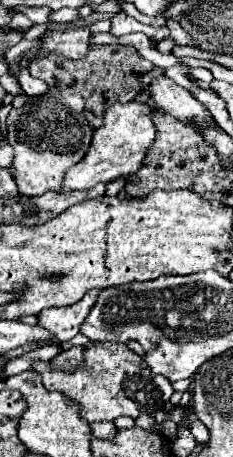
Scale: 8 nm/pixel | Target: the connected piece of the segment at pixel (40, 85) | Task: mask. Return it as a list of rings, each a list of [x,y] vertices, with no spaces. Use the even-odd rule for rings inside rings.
[[[20,68],[20,74],[18,74],[18,82],[22,86],[22,90],[28,94],[28,96],[38,96],[38,94],[44,94],[48,90],[46,82],[44,80],[38,80],[38,78],[32,78],[28,68]]]

